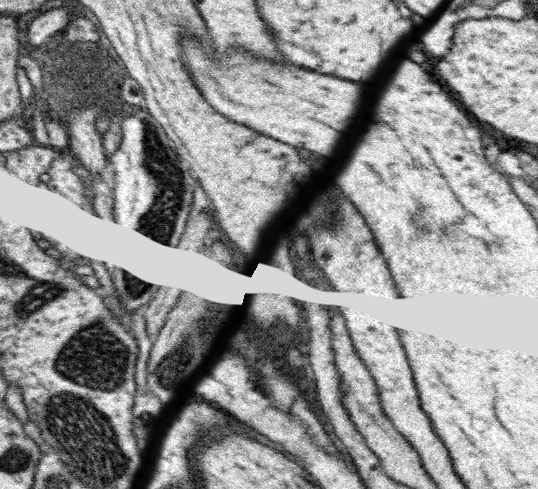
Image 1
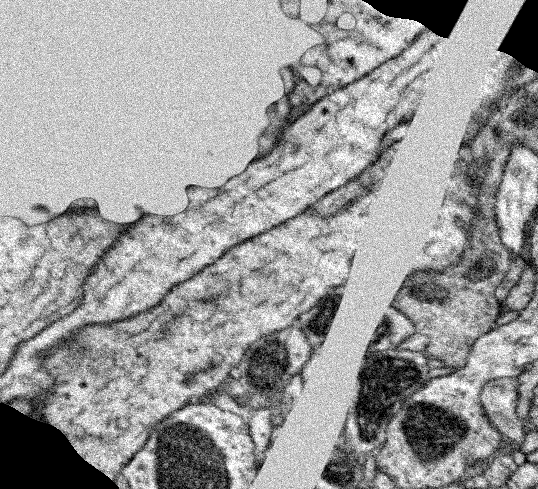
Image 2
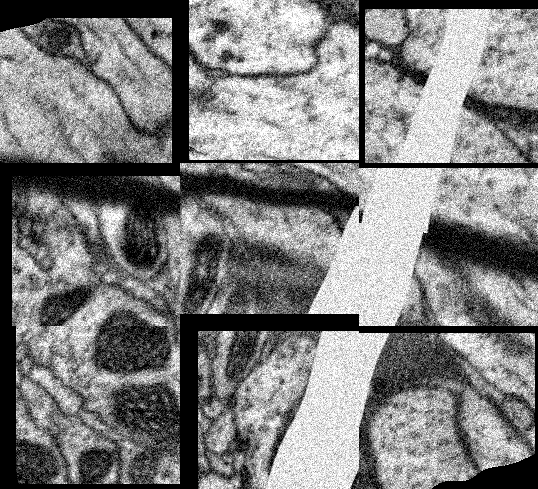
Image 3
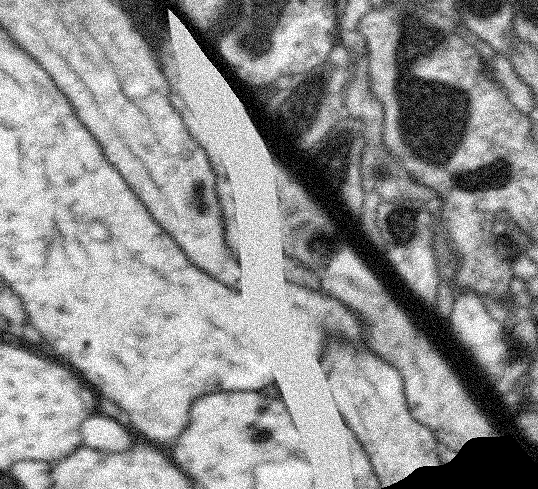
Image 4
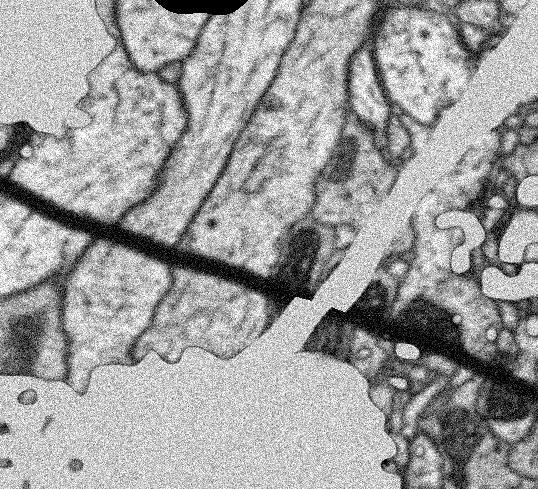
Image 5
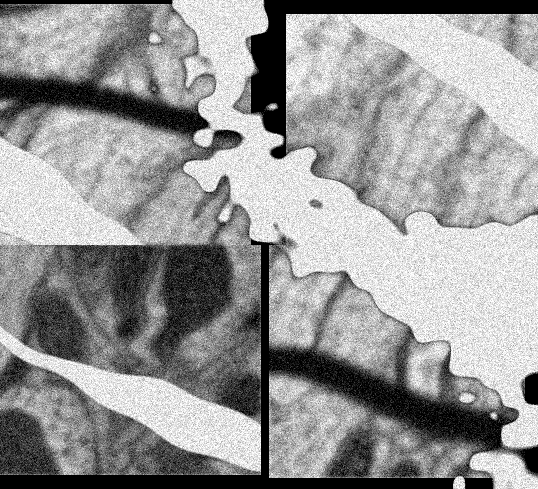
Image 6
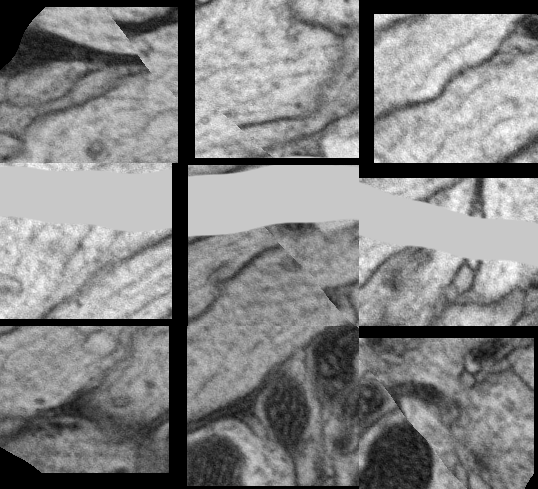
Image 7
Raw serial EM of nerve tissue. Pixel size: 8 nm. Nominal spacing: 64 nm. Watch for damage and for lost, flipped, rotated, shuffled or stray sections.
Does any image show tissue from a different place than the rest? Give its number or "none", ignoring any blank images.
none

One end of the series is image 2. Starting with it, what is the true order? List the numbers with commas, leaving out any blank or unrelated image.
2, 5, 6, 7, 4, 3, 1

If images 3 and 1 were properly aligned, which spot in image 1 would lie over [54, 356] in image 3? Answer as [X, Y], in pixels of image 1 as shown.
[18, 342]

